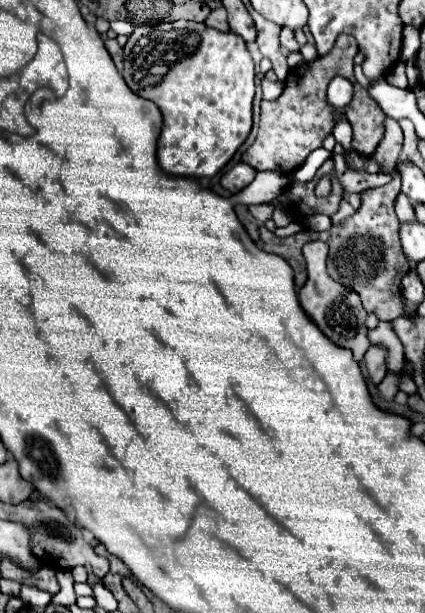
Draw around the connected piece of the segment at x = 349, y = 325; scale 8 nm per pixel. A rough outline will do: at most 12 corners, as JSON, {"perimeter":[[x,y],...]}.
{"perimeter":[[328,245],[302,249],[304,313],[360,363],[370,347],[360,297],[326,273]]}

